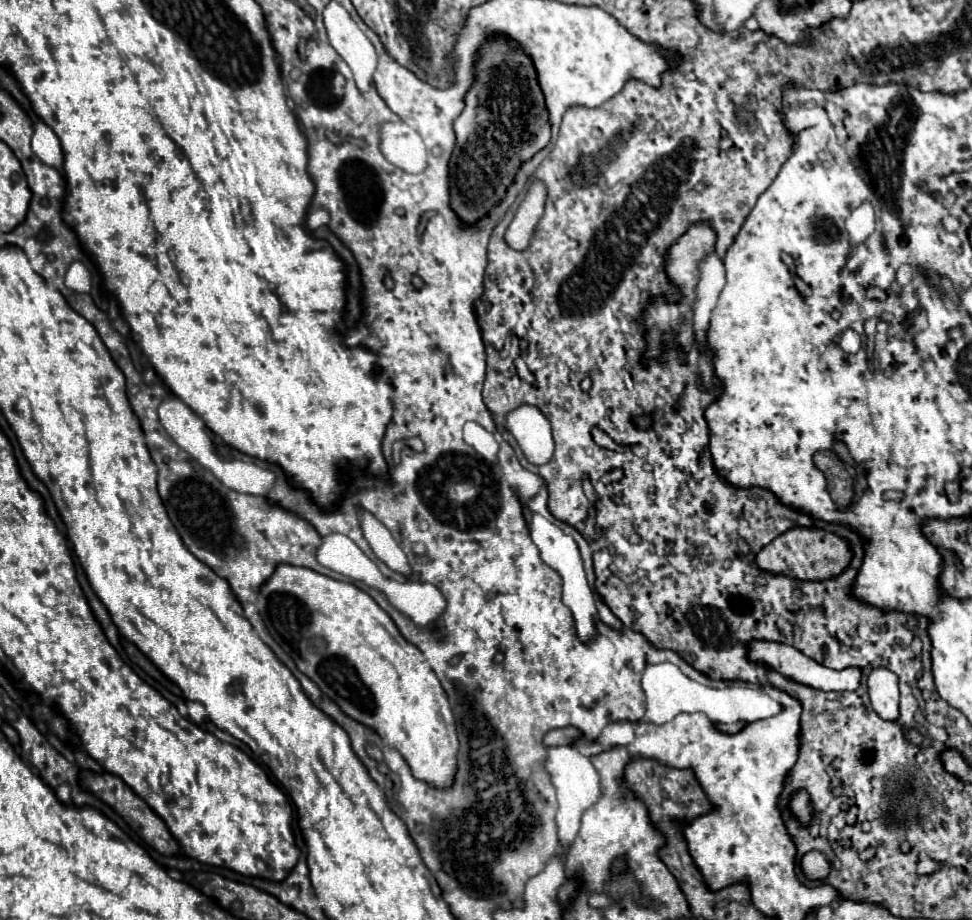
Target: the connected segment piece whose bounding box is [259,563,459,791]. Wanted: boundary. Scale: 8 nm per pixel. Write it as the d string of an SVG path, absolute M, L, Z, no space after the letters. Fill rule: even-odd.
M279 563L259 591L259 615L263 617L269 635L287 655L291 655L301 673L305 673L323 695L333 699L345 715L371 727L385 745L397 749L415 779L443 791L453 787L459 739L449 697L441 687L441 681L425 663L421 651L403 639L391 617L363 589L307 567Z

